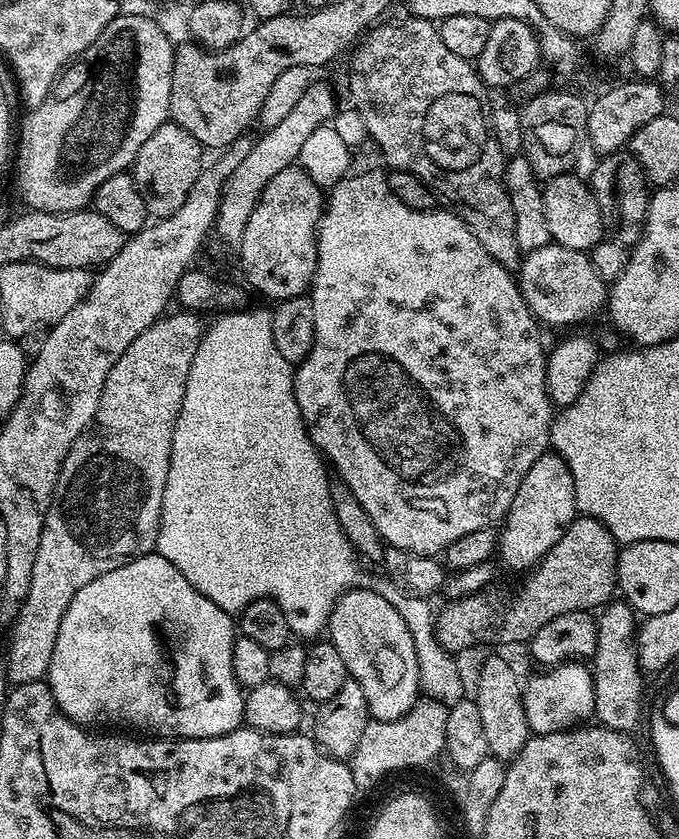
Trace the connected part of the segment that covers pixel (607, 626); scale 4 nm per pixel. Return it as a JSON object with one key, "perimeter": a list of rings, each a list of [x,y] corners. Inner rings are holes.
{"perimeter":[[[626,602],[616,603],[609,603],[599,613],[596,622],[596,666],[593,675],[593,688],[596,691],[595,719],[605,728],[628,734],[642,720],[646,676],[641,669],[636,647],[637,613]]]}

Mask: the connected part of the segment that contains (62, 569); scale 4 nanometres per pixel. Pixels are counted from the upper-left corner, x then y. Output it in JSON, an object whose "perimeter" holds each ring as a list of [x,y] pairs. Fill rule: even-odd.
{"perimeter":[[[176,310],[176,313],[165,314],[156,323],[150,325],[130,346],[126,346],[126,354],[114,362],[110,374],[106,374],[106,386],[102,386],[100,395],[100,405],[96,411],[94,429],[96,436],[85,434],[77,438],[74,446],[70,446],[70,454],[66,454],[66,462],[62,462],[62,470],[58,474],[56,489],[52,495],[52,501],[46,514],[46,522],[42,526],[42,542],[38,542],[38,554],[34,554],[34,574],[30,578],[30,590],[22,602],[20,612],[10,625],[12,637],[8,640],[8,679],[13,685],[44,680],[50,670],[50,658],[54,658],[54,642],[58,642],[58,626],[62,626],[62,614],[66,614],[66,606],[82,590],[82,586],[90,586],[94,578],[102,578],[102,574],[110,574],[110,570],[118,570],[126,562],[130,562],[139,556],[147,556],[156,547],[158,530],[160,529],[160,511],[162,510],[162,498],[166,490],[166,474],[170,474],[170,450],[172,449],[172,439],[174,438],[174,426],[178,414],[182,410],[182,398],[186,398],[186,378],[190,378],[190,362],[194,362],[194,354],[200,345],[200,339],[204,337],[206,324],[197,313],[187,310]]]}

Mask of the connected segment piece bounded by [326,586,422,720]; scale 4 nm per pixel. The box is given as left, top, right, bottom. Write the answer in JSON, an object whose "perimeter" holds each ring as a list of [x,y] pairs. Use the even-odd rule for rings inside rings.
{"perimeter":[[[357,586],[342,593],[328,619],[326,636],[338,650],[342,662],[346,662],[349,677],[354,682],[358,682],[358,686],[362,686],[362,694],[366,694],[369,717],[373,720],[394,720],[402,718],[418,701],[422,692],[422,669],[418,645],[413,642],[410,630],[406,630],[403,622],[383,624],[382,621],[376,620],[373,624],[360,624],[360,604],[379,605],[381,600],[382,597],[368,586]]]}

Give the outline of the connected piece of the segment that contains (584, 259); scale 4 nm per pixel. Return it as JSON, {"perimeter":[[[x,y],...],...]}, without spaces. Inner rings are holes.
{"perimeter":[[[550,243],[527,253],[518,265],[518,283],[526,306],[544,326],[580,324],[608,303],[609,285],[594,270],[591,255],[570,250],[570,246]]]}

